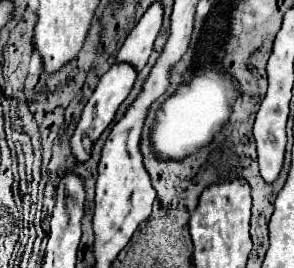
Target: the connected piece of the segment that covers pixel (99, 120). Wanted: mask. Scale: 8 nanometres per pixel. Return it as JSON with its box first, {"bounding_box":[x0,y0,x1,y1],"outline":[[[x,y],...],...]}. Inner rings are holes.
{"bounding_box":[71,62,137,162],"outline":[[[115,62],[111,66],[111,70],[99,80],[95,92],[91,94],[91,98],[87,100],[85,108],[83,108],[83,114],[81,114],[81,120],[73,132],[73,138],[71,138],[71,148],[73,148],[73,154],[77,156],[79,162],[85,162],[91,154],[91,148],[95,144],[95,140],[101,136],[101,132],[111,124],[111,120],[115,118],[115,112],[117,108],[121,106],[121,102],[127,98],[127,94],[131,92],[133,88],[133,82],[137,78],[137,70],[129,64],[129,62]]]}

